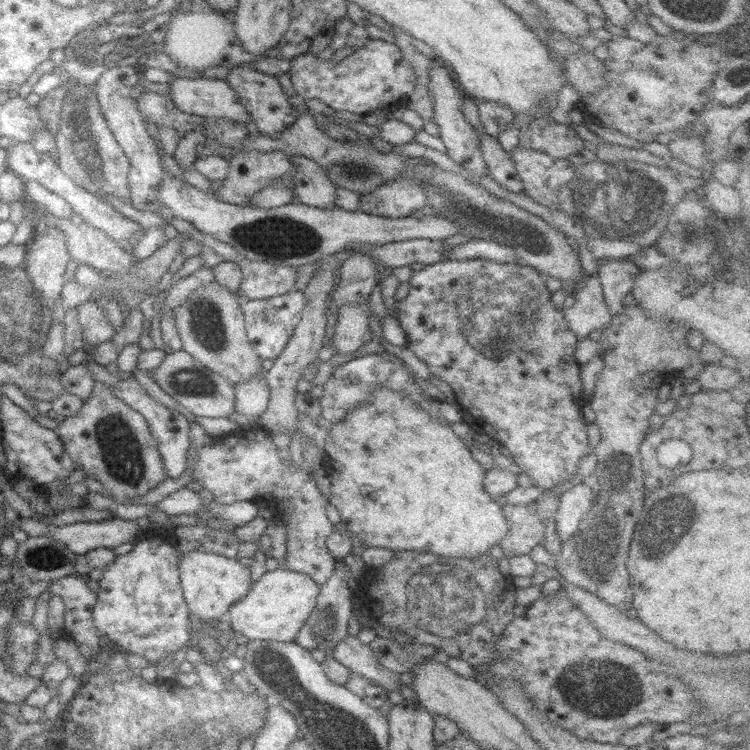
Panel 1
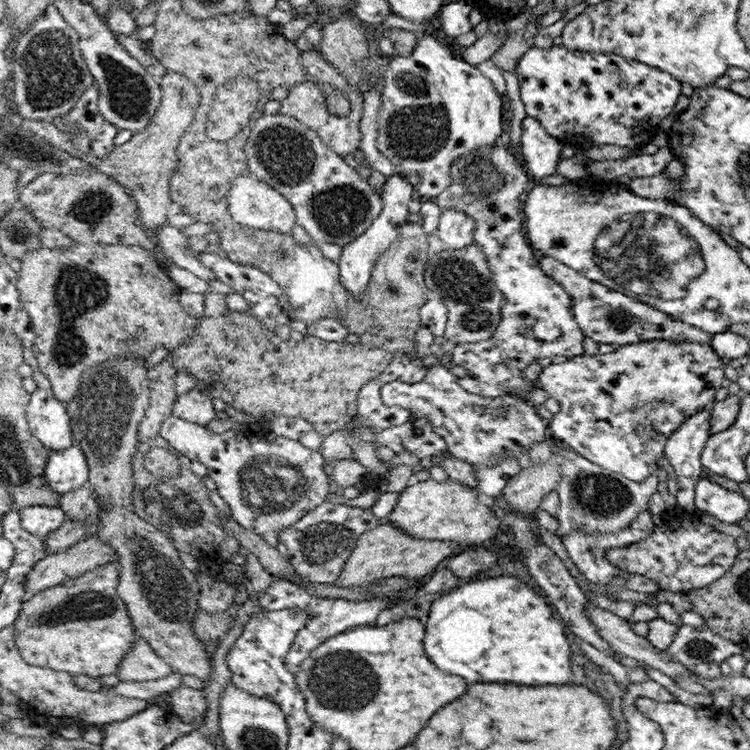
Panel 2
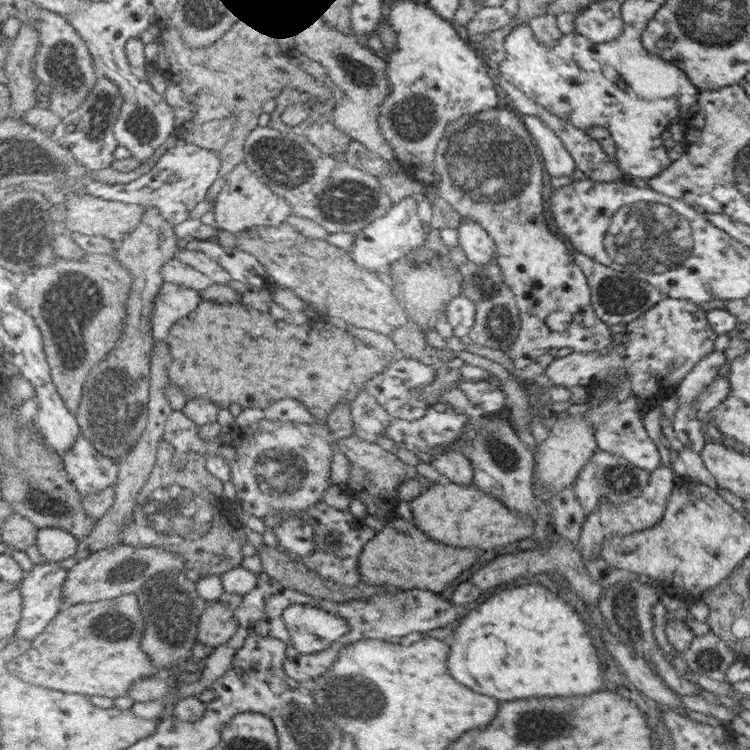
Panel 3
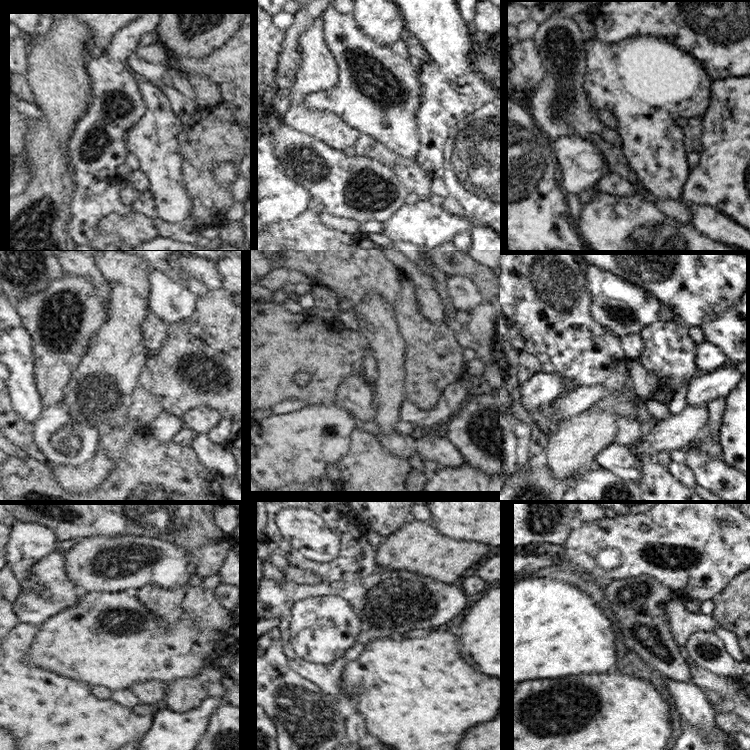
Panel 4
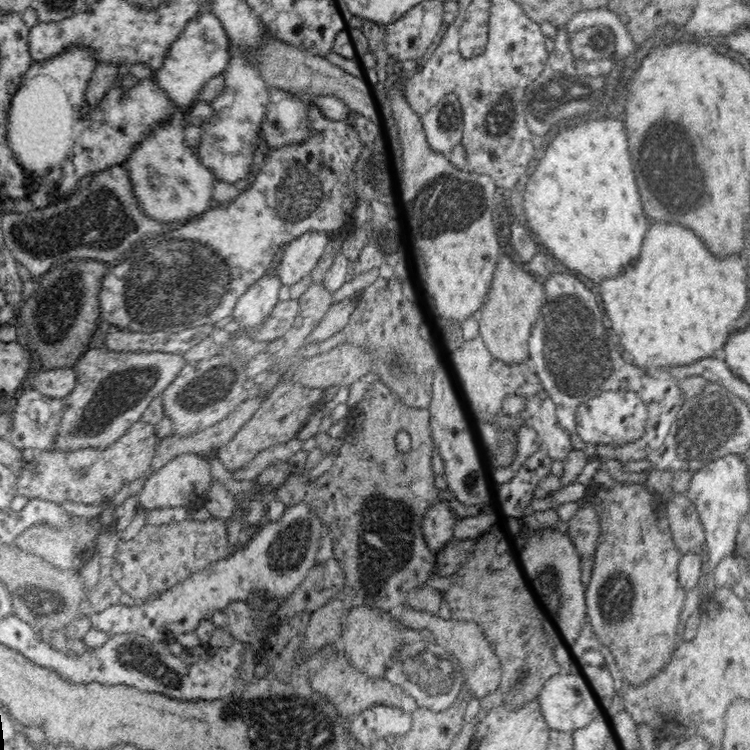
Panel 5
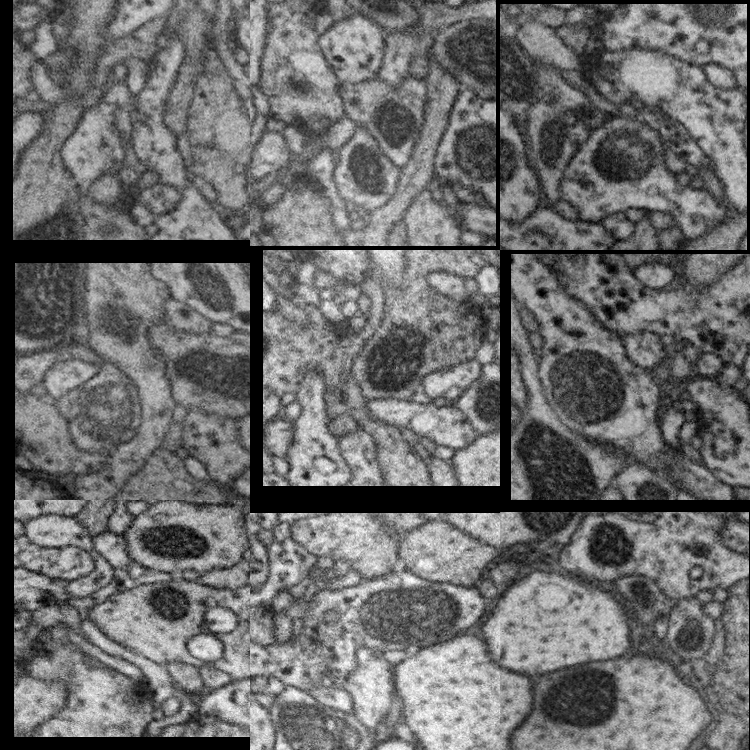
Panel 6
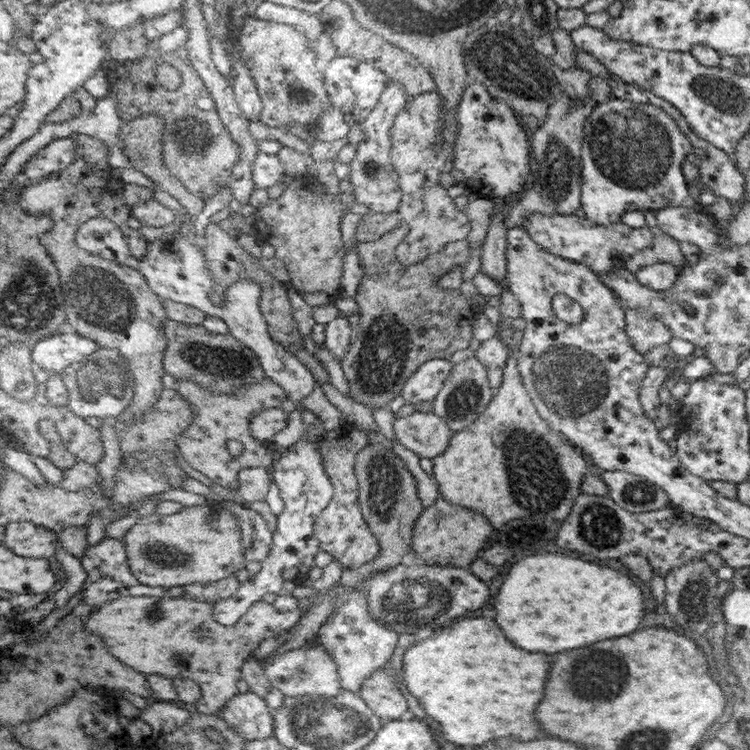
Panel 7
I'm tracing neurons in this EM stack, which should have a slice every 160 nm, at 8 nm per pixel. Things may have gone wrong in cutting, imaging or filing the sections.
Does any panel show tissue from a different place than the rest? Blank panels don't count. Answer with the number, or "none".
1

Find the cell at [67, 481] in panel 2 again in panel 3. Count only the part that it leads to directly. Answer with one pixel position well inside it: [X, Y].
[90, 473]

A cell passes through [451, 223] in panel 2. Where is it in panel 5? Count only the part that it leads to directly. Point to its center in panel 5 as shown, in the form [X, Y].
[300, 257]

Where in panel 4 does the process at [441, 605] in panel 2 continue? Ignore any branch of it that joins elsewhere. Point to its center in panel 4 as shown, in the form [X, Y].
[542, 629]

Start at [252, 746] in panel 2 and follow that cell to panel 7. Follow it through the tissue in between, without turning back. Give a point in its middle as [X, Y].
[248, 712]

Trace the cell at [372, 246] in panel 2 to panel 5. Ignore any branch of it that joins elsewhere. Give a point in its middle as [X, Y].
[258, 301]

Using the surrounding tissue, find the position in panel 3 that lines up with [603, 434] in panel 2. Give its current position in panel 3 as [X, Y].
[610, 418]

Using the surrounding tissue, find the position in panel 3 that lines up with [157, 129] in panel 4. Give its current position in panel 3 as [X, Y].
[151, 128]

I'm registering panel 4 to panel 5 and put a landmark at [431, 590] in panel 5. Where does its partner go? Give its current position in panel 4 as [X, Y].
[154, 420]

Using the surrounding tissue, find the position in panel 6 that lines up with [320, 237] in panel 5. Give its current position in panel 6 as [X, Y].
[526, 293]

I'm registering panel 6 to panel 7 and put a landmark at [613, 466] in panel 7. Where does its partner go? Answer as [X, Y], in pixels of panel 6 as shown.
[634, 469]

